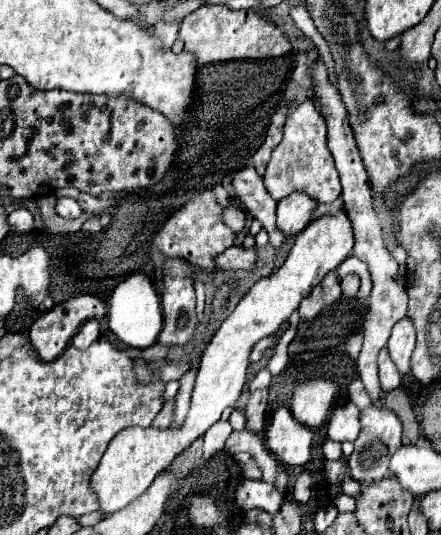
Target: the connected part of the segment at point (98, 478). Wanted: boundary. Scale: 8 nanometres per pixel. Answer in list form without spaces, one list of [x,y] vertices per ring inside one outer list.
[[[344,209],[334,215],[316,217],[300,235],[296,235],[288,259],[280,271],[272,273],[266,279],[260,279],[250,289],[250,293],[240,299],[236,309],[228,315],[228,319],[214,333],[210,345],[204,349],[192,391],[190,411],[182,425],[168,429],[128,427],[110,441],[98,469],[92,475],[92,489],[100,499],[102,513],[110,515],[114,511],[120,511],[136,497],[140,497],[152,485],[158,473],[162,473],[184,449],[202,437],[222,417],[222,411],[228,405],[234,405],[238,401],[246,381],[246,367],[250,363],[248,355],[254,343],[278,331],[290,313],[300,305],[300,301],[312,291],[312,287],[352,253],[352,247],[354,231]]]

